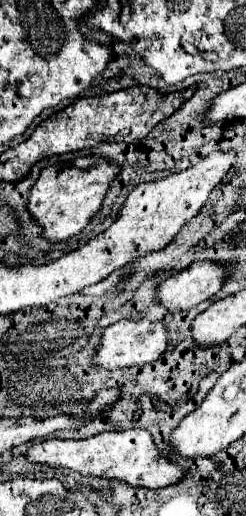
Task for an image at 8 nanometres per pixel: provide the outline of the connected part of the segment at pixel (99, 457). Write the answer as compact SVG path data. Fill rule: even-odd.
M140 427L126 429L126 431L104 431L80 441L46 439L28 451L28 461L44 463L50 467L68 467L84 475L118 479L132 487L148 487L148 489L162 489L168 485L176 485L188 473L188 467L168 461L158 451L152 433Z

